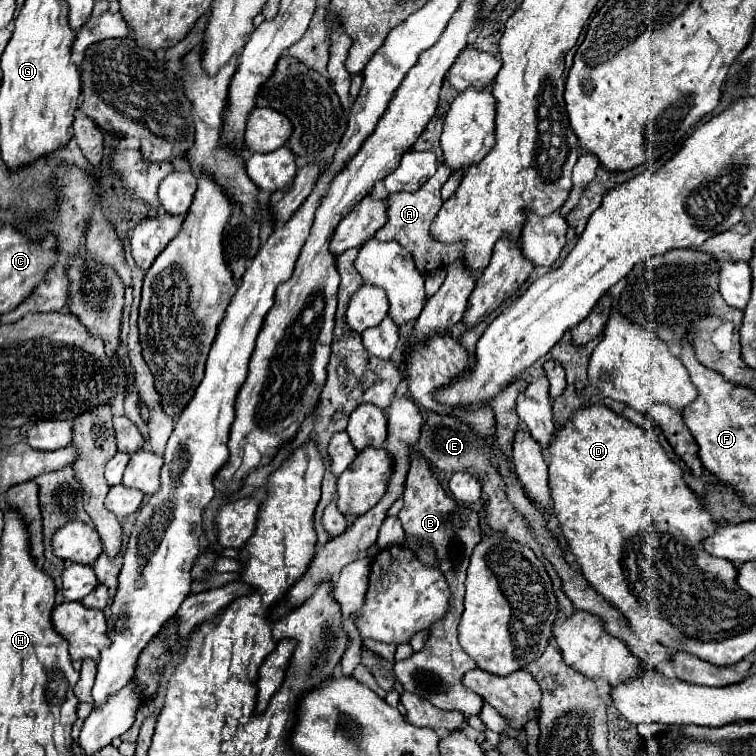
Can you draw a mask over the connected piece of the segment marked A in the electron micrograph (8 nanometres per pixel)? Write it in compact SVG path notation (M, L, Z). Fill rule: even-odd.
M441 164L439 170L435 172L435 176L425 186L421 186L417 192L413 192L413 194L411 192L407 192L407 194L405 192L389 194L389 198L387 198L389 220L385 222L385 226L381 230L375 232L377 240L395 240L405 250L409 250L413 260L415 260L417 270L423 272L423 274L445 268L445 266L457 262L457 258L461 256L461 242L441 244L441 242L435 242L429 236L429 226L431 226L431 222L435 220L435 216L441 208L441 186L445 184L447 178L449 178L449 168L445 164Z

